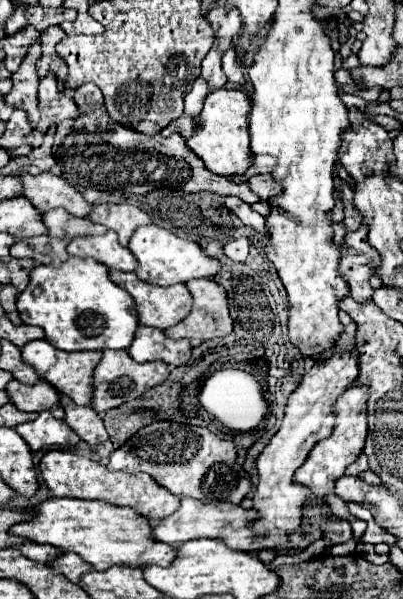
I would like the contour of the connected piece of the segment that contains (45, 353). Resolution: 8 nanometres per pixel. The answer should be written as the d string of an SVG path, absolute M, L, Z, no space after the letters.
M35 339L29 341L21 349L21 357L27 365L35 369L35 373L51 383L61 395L67 395L73 399L77 405L89 405L91 403L91 389L93 389L93 369L101 361L101 351L81 351L81 353L65 353L55 349L49 341L45 339Z

